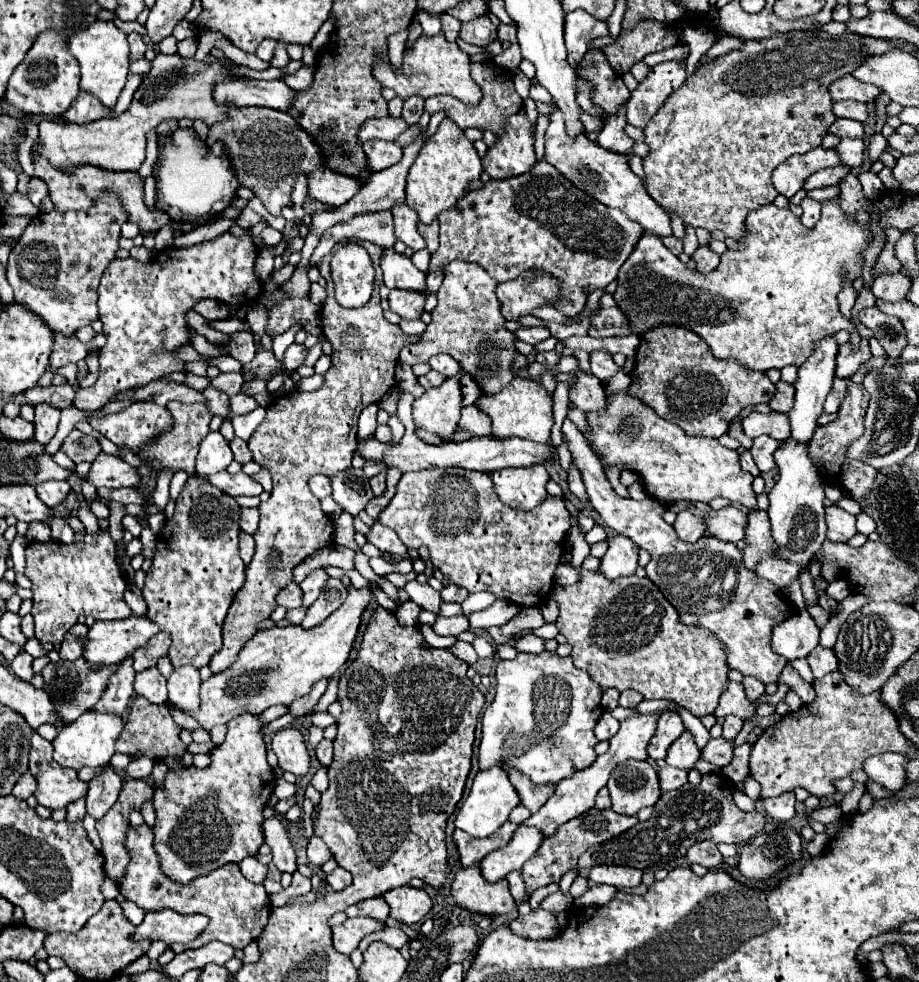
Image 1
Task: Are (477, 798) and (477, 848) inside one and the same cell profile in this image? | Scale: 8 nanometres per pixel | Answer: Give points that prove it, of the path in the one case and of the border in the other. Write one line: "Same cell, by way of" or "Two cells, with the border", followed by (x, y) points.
Two cells, with the border (457, 828), (469, 833), (472, 837), (484, 838), (495, 833), (509, 820)

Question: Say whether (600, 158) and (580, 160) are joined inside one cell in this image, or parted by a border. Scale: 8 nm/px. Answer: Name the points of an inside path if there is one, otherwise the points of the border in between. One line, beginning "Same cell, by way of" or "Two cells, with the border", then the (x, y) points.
Same cell, by way of (590, 159)

